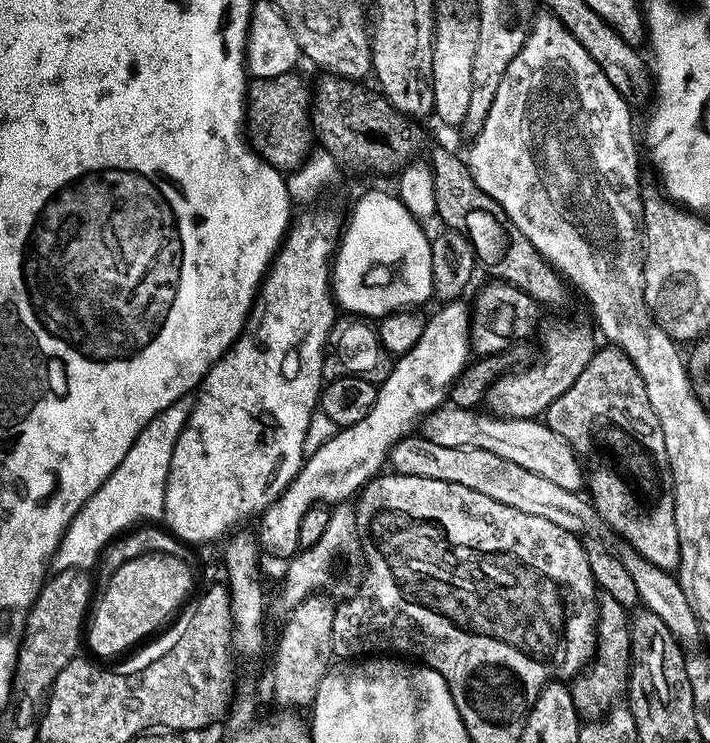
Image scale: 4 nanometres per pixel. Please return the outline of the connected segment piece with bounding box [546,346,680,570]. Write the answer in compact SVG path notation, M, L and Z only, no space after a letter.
M604 346L597 350L592 355L592 361L588 363L586 370L582 370L578 382L574 382L571 390L566 394L562 394L562 398L558 398L548 407L546 423L550 430L554 430L554 434L566 438L566 442L572 445L572 449L580 457L583 467L586 469L587 479L590 481L590 488L592 484L590 499L596 508L596 513L599 514L600 519L604 521L605 525L609 529L613 528L624 539L623 543L627 547L633 548L636 553L642 558L649 560L654 566L665 570L679 569L680 543L678 542L678 522L674 522L674 494L676 493L676 489L672 482L670 462L666 458L666 438L662 438L662 426L658 426L658 414L654 414L654 406L650 406L650 398L646 398L646 386L638 374L634 362L630 362L627 354L621 348L615 346Z

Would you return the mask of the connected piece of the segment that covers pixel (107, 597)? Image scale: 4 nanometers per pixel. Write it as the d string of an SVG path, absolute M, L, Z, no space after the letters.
M142 554L141 556L135 556L129 560L124 561L123 564L118 566L118 570L114 570L107 577L108 585L104 588L104 593L99 593L98 599L95 601L94 607L90 612L90 619L86 624L86 648L89 648L91 655L96 658L104 658L100 656L116 656L119 652L124 652L127 648L132 648L135 646L139 640L144 640L147 638L151 632L156 632L180 607L184 604L184 599L188 596L188 591L192 588L192 571L193 569L186 562L182 562L182 558L174 558L170 554Z

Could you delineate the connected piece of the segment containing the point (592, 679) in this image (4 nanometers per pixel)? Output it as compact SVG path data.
M600 592L596 610L596 651L586 670L571 681L572 697L576 711L584 718L596 718L613 702L625 695L628 687L628 672L632 669L632 630L630 616L625 605Z

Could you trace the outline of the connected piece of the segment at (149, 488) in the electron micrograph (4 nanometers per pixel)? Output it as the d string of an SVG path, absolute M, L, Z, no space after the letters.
M187 399L175 400L162 414L158 414L146 424L141 432L137 432L134 446L121 456L118 470L102 482L102 486L74 514L70 526L64 531L64 537L56 548L54 564L57 569L79 568L88 570L99 561L104 547L113 543L121 534L143 525L145 522L160 522L164 519L164 499L166 498L166 482L170 474L170 458L174 454L174 446L178 442L178 434L182 434L184 423L188 421L190 404Z

